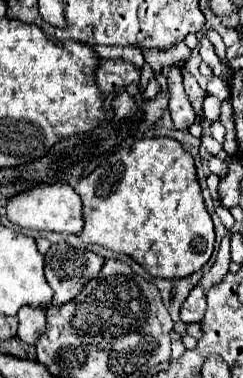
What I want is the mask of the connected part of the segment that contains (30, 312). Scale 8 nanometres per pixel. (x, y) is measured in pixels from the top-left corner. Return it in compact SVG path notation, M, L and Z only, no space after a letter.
M24 305L18 311L18 339L24 343L36 343L36 339L44 333L46 329L46 307L30 307Z

